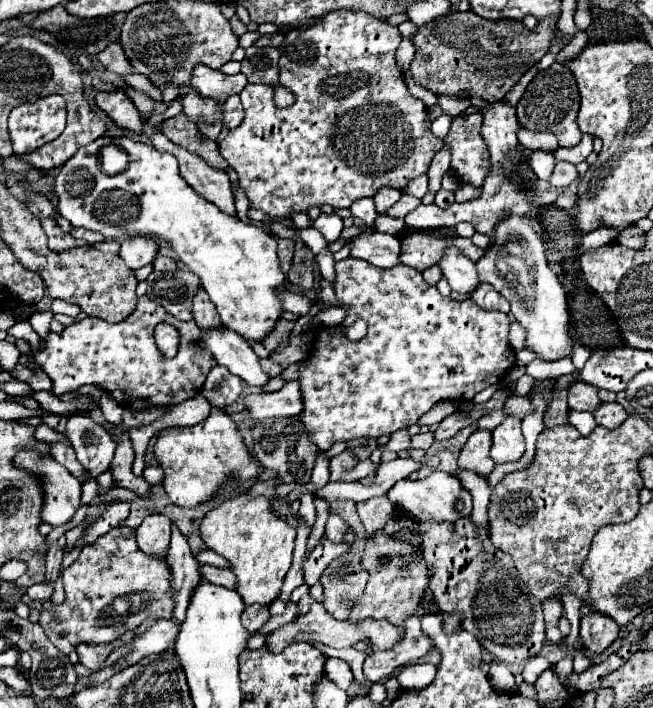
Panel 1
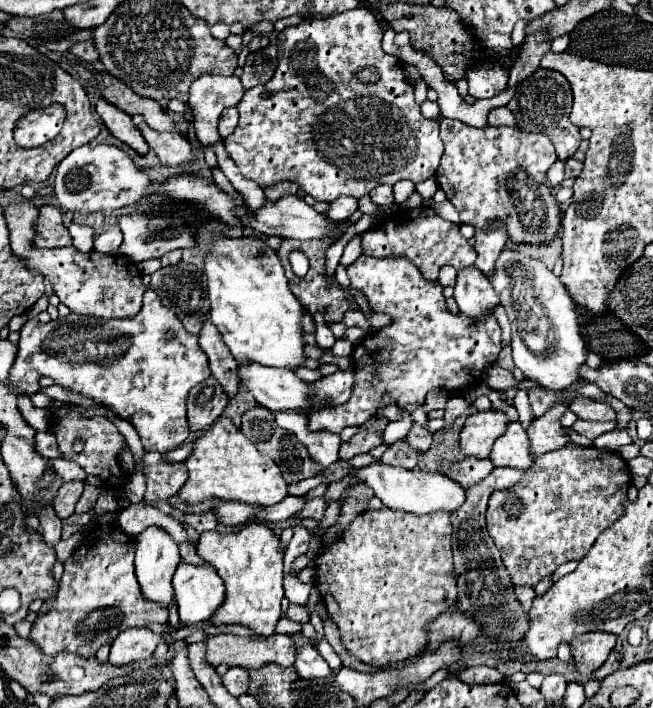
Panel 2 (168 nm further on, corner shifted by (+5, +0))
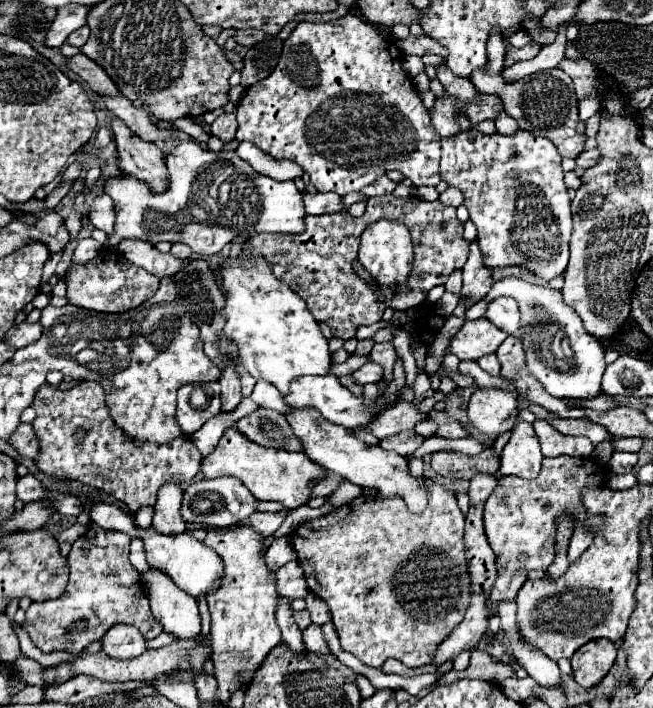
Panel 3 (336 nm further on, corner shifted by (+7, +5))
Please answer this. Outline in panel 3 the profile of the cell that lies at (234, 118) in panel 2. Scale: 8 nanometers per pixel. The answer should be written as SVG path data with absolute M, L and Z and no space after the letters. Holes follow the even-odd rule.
M223 113L211 123L211 135L219 137L223 143L231 143L235 139L237 119L233 113Z

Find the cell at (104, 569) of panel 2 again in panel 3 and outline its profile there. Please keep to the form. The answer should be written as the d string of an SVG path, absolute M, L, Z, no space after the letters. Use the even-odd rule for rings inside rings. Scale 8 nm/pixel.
M91 523L89 531L73 543L67 557L71 575L65 593L53 601L31 603L23 627L33 645L45 653L81 653L89 643L99 641L117 623L133 625L145 639L155 639L163 629L149 609L141 587L141 575L129 563L131 537L121 531L105 531Z

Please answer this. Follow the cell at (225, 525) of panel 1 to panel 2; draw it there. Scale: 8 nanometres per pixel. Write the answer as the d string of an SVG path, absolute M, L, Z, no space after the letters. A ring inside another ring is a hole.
M247 522L231 534L209 530L201 532L197 554L217 570L227 588L227 602L213 614L213 622L217 626L243 624L253 628L257 636L271 636L283 614L283 546L279 536L259 522Z

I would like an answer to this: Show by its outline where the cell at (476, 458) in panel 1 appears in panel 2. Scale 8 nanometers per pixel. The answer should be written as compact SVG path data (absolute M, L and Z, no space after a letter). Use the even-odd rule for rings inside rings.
M499 410L475 412L467 418L461 430L461 450L465 456L487 458L491 454L493 442L505 432L505 424L509 418Z

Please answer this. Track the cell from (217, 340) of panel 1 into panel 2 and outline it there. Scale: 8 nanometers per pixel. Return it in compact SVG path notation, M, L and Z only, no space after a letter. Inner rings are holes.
M243 362L237 368L241 384L267 410L313 410L307 384L291 370L259 366L257 362Z

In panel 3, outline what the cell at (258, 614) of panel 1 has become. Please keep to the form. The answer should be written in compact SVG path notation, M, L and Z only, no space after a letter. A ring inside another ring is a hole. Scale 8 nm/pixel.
M113 625L101 639L103 653L113 659L133 659L147 649L147 641L131 625Z

